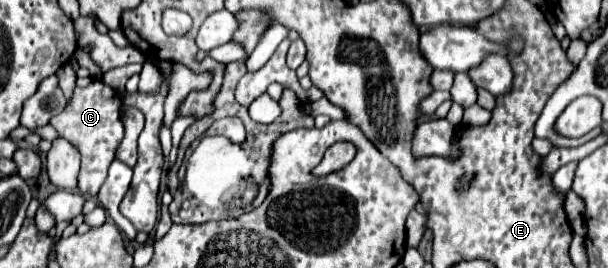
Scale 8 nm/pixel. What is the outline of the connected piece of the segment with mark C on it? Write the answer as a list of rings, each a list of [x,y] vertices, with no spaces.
[[[102,79],[92,81],[88,87],[76,87],[70,105],[56,117],[52,117],[50,125],[66,137],[82,155],[82,167],[78,177],[78,189],[82,195],[96,197],[102,183],[106,181],[106,173],[110,163],[114,161],[116,149],[124,137],[124,125],[120,119],[120,95],[108,87]]]

